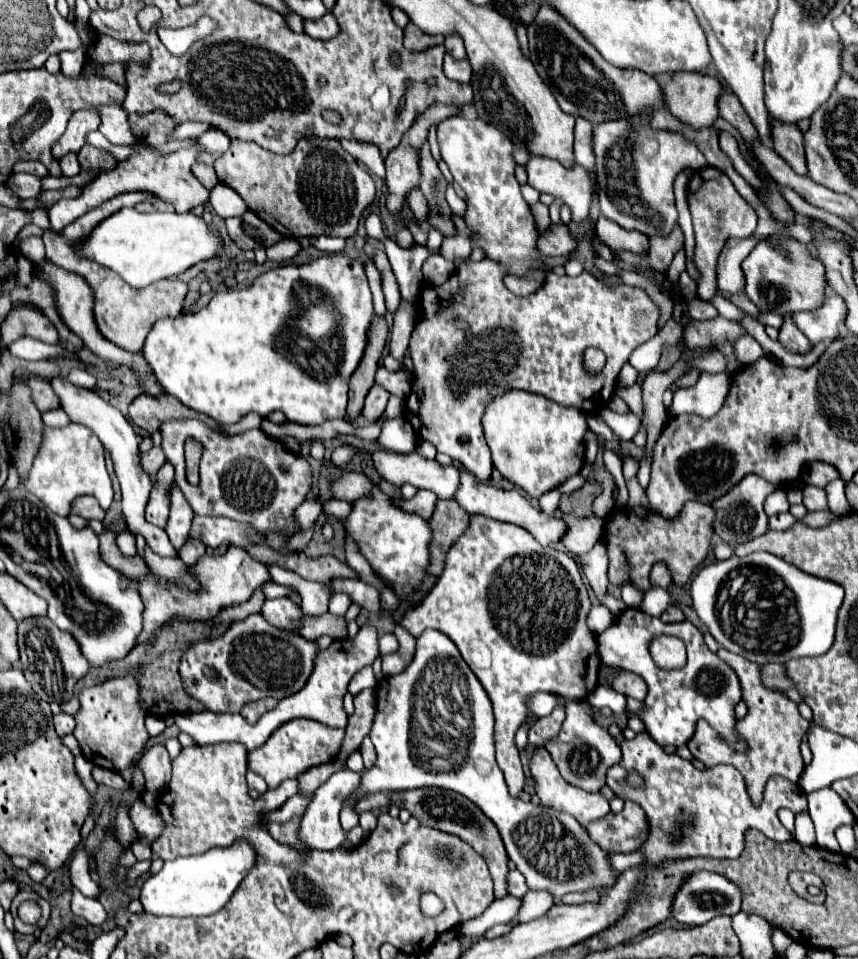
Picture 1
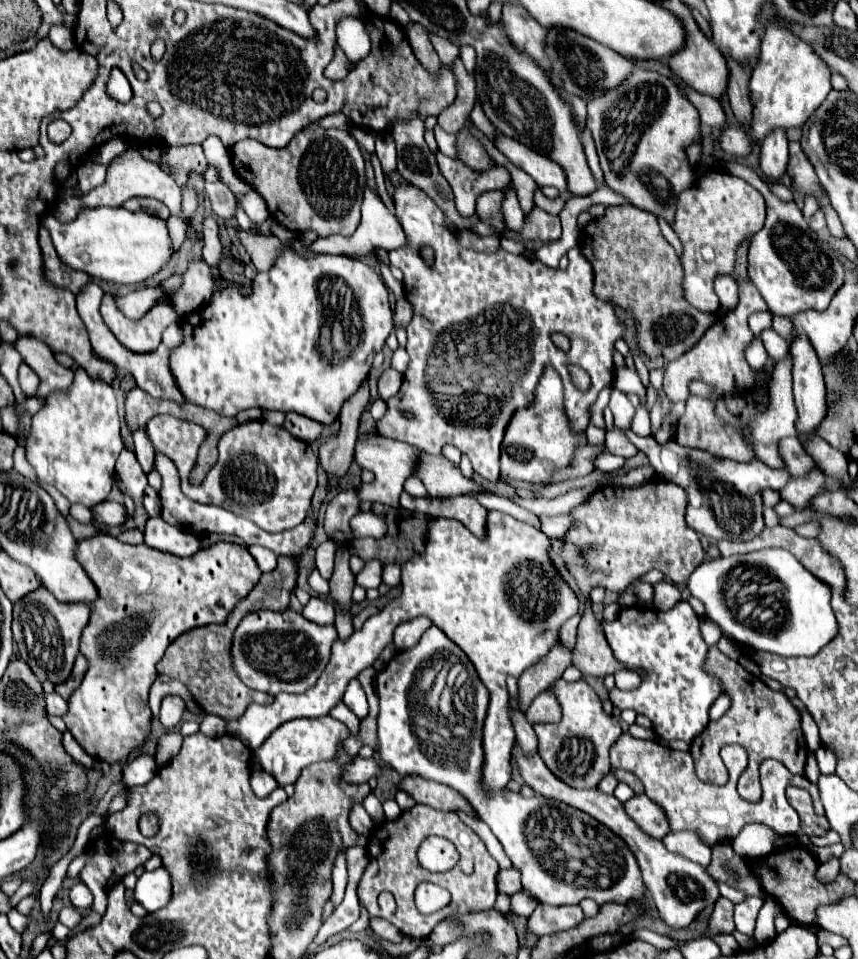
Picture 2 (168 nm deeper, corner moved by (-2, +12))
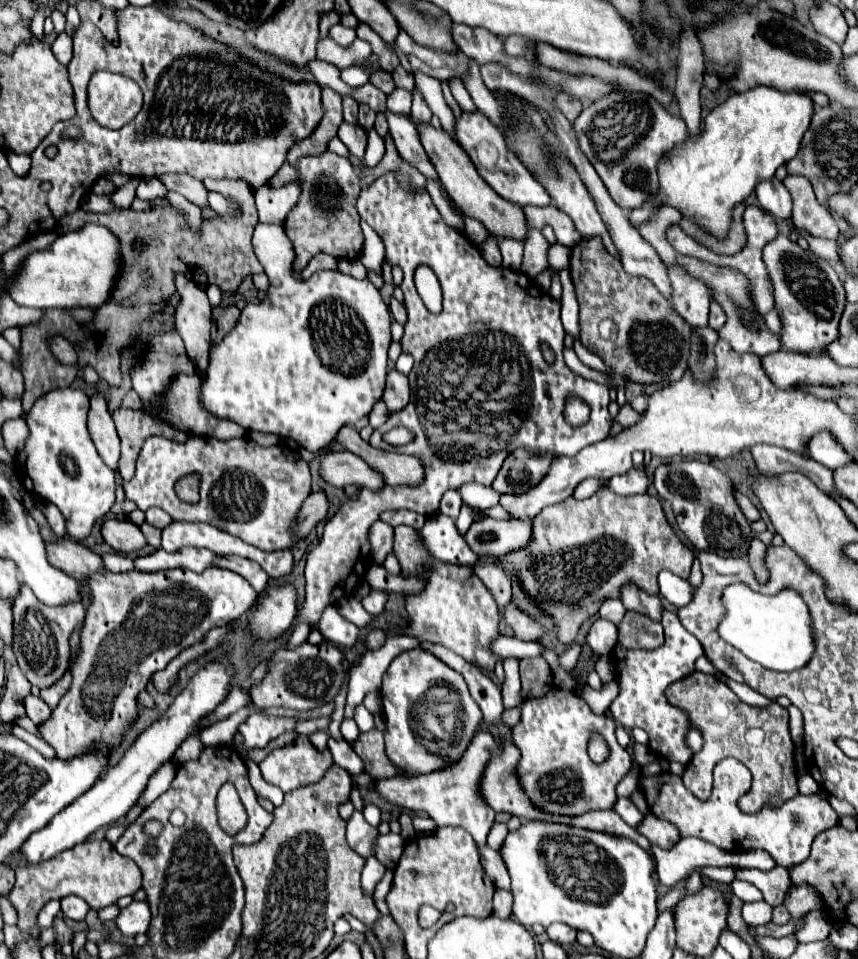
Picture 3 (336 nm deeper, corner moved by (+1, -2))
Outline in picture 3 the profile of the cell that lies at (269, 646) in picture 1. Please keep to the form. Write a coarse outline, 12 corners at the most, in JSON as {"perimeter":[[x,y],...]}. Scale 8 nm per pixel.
{"perimeter":[[334,644],[278,648],[258,708],[314,710],[344,686]]}

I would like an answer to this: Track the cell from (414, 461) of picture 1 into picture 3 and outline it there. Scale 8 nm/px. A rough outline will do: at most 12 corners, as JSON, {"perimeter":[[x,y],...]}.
{"perimeter":[[352,452],[322,456],[320,478],[336,488],[348,484],[382,488]]}

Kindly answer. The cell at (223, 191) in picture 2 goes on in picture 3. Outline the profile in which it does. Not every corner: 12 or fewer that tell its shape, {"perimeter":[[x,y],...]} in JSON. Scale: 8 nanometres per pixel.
{"perimeter":[[162,174],[158,180],[200,208],[208,208],[206,188],[192,176]]}

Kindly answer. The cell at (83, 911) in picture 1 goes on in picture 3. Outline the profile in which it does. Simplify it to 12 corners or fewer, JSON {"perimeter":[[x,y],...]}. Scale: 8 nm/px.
{"perimeter":[[78,896],[62,898],[64,916],[84,920],[88,910]]}

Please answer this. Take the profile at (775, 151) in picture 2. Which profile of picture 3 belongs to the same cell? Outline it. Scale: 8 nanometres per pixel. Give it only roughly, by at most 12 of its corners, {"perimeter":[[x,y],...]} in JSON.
{"perimeter":[[776,178],[758,184],[762,210],[778,220],[792,216],[790,194]]}

